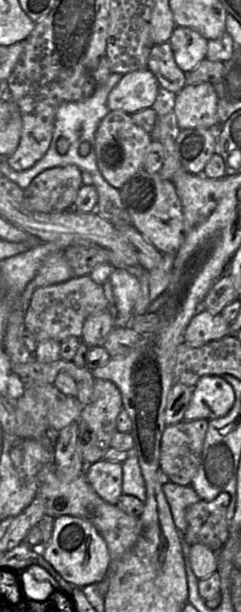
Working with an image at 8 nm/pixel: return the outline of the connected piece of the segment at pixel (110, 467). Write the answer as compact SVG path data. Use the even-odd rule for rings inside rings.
M105 459L86 466L84 475L96 493L110 504L122 495L122 464Z

